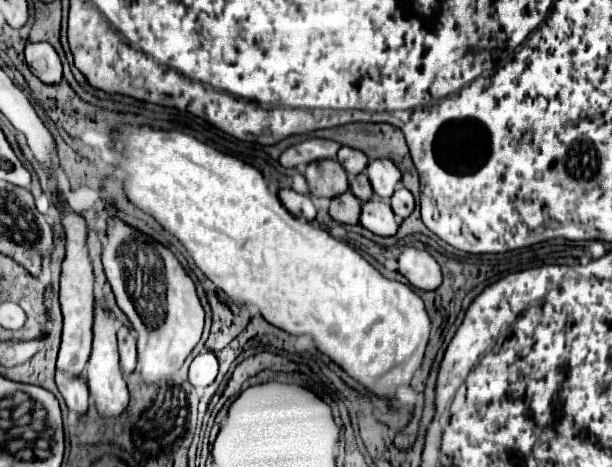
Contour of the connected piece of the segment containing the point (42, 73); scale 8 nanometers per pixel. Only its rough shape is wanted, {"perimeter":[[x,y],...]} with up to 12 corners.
{"perimeter":[[48,41],[26,43],[26,63],[44,83],[62,79],[62,63]]}

